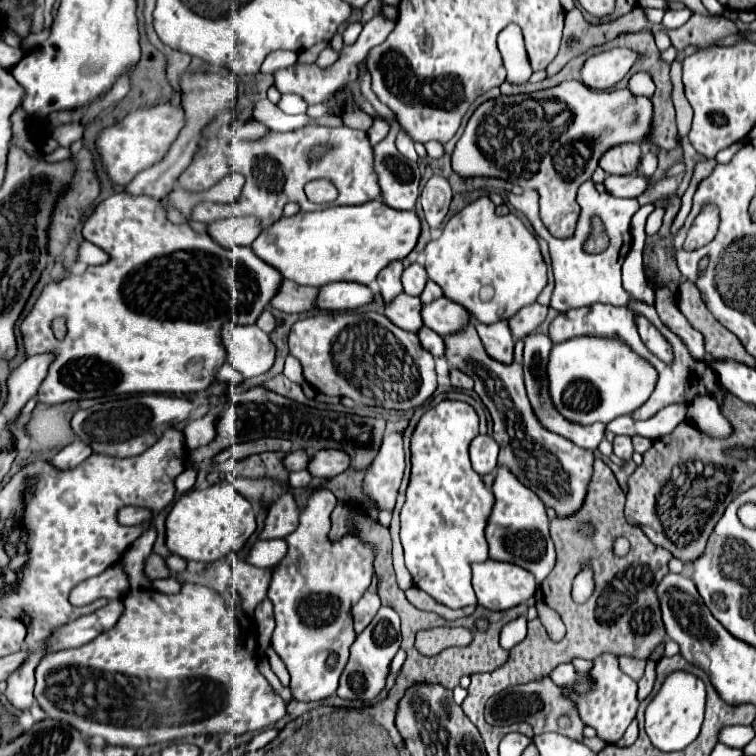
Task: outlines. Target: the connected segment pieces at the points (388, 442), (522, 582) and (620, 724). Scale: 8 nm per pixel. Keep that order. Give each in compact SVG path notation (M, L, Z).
M393 432L383 438L381 450L367 470L365 476L365 494L377 500L379 508L393 508L397 498L397 488L401 484L405 470L405 450L403 450L403 434Z
M485 560L473 564L473 588L481 606L509 610L535 594L535 578L521 566Z
M601 654L593 660L593 668L585 672L591 678L591 690L585 694L577 694L571 688L563 688L565 698L573 700L577 712L581 714L583 724L595 728L597 736L609 744L615 744L625 734L627 726L635 718L639 700L637 700L637 682L619 670L619 660L613 654Z

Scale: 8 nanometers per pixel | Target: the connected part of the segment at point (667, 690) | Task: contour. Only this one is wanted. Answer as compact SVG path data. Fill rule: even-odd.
M671 672L671 678L667 678L661 686L661 690L655 694L651 704L645 710L645 730L651 738L651 742L665 752L683 750L689 746L697 736L705 714L705 684L701 678L697 678L691 672Z

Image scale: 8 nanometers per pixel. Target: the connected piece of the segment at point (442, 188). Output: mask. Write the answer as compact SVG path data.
M431 176L425 184L419 202L425 212L425 220L431 228L439 226L451 204L451 186L443 176Z

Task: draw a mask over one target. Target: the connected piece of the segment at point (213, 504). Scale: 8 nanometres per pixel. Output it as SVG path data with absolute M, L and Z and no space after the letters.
M219 482L203 490L193 488L173 504L165 522L165 546L171 554L185 560L213 562L229 552L239 552L255 528L255 510L251 502L229 482Z

